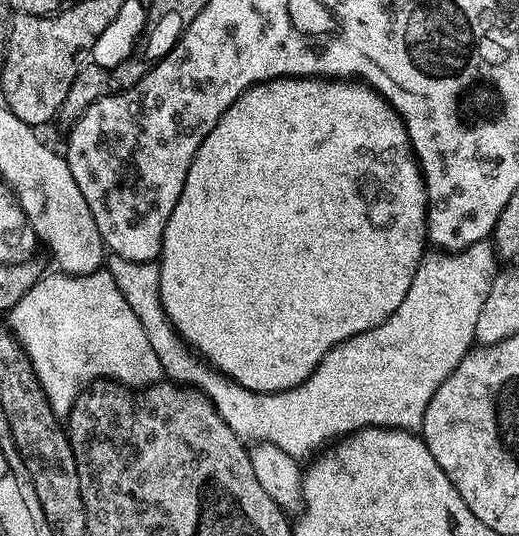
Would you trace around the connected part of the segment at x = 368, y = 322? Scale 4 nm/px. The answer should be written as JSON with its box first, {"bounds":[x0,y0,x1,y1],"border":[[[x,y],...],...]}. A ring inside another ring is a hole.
{"bounds":[157,77,427,391],"border":[[[278,77],[244,91],[200,143],[188,167],[184,191],[164,227],[162,256],[157,262],[160,299],[174,329],[207,365],[240,383],[240,387],[248,387],[248,391],[288,391],[316,371],[333,345],[384,324],[394,314],[404,303],[408,287],[412,287],[427,245],[426,184],[398,112],[375,89],[357,79]]]}

